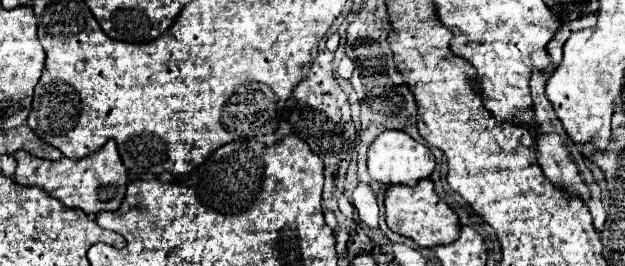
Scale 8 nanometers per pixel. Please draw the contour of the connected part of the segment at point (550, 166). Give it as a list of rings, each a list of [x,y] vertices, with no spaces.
[[[537,75],[531,79],[531,99],[533,99],[533,113],[535,113],[535,123],[537,123],[537,137],[535,137],[535,143],[537,143],[537,161],[545,173],[545,177],[549,181],[555,181],[555,185],[561,185],[565,189],[569,189],[569,193],[577,193],[589,207],[589,213],[593,215],[593,225],[597,231],[603,229],[605,225],[605,209],[601,205],[601,191],[599,191],[599,185],[595,183],[591,171],[587,169],[585,165],[585,157],[581,155],[581,151],[577,149],[577,145],[573,141],[569,141],[569,137],[565,133],[555,133],[555,131],[549,131],[547,127],[547,121],[549,119],[555,119],[555,113],[553,113],[553,107],[549,105],[547,97],[545,97],[545,77]]]

